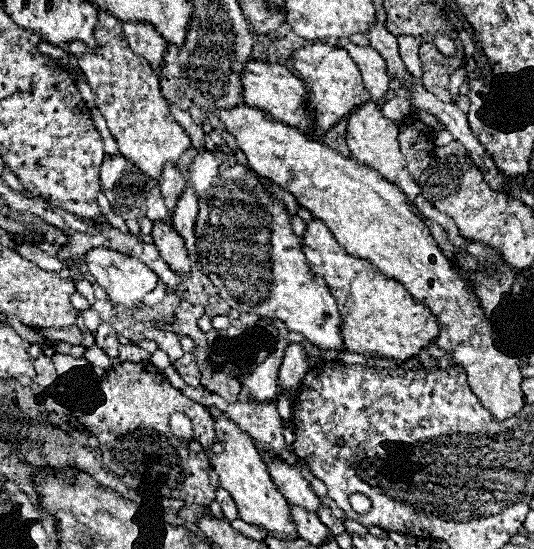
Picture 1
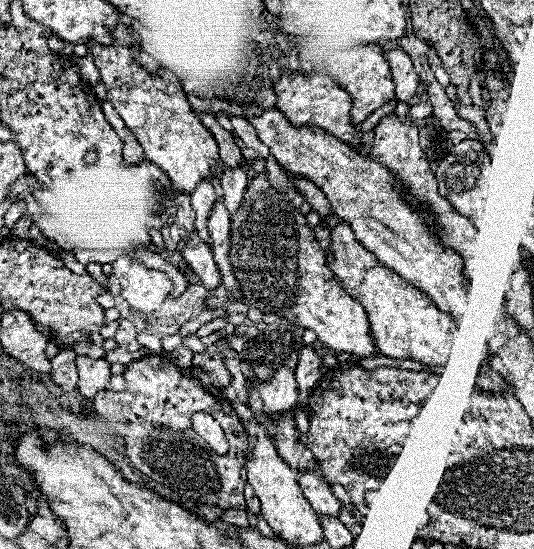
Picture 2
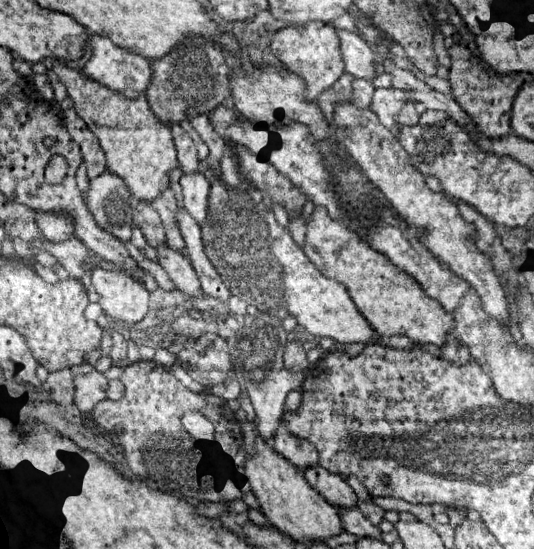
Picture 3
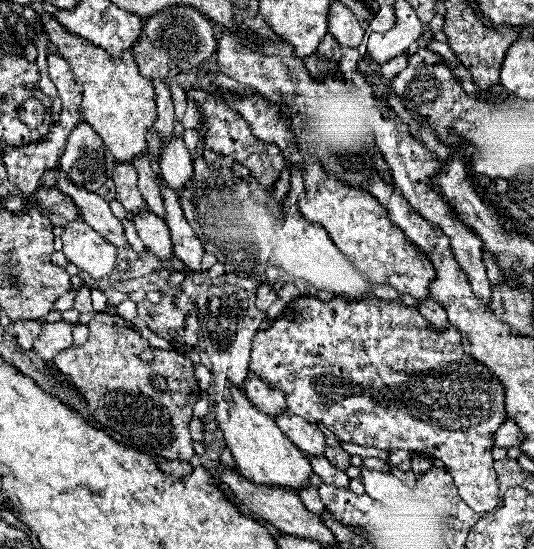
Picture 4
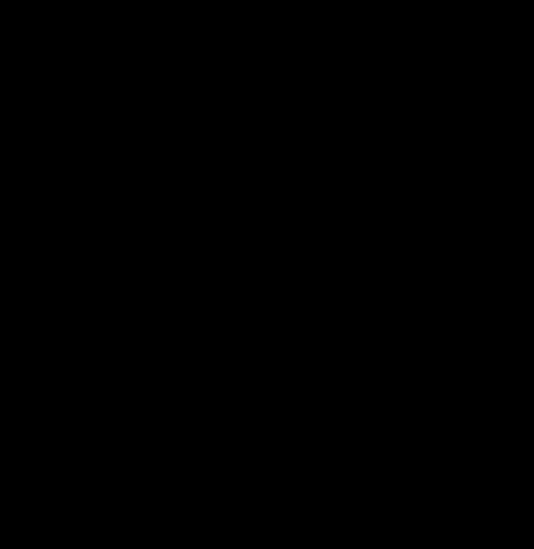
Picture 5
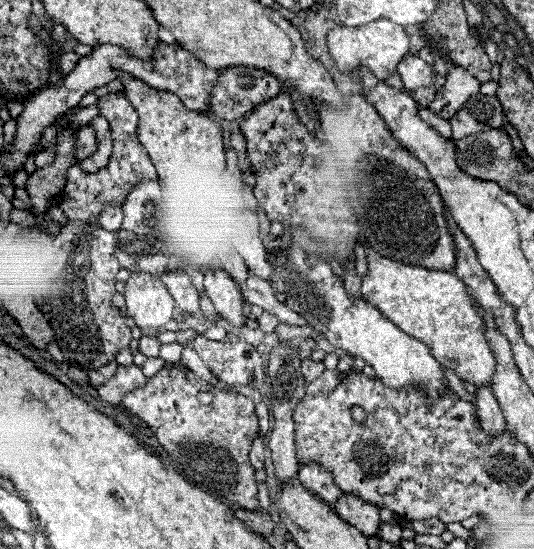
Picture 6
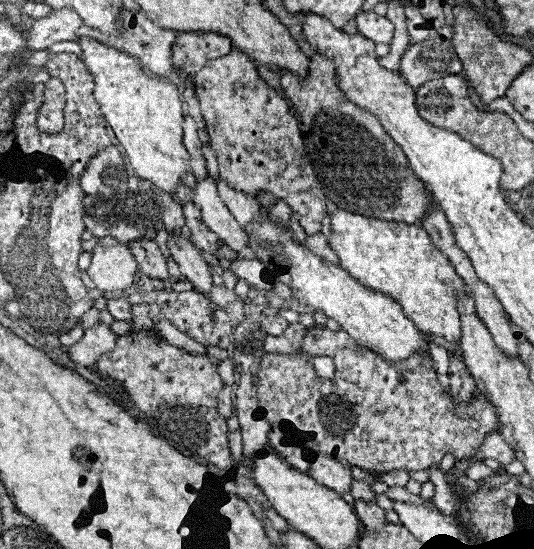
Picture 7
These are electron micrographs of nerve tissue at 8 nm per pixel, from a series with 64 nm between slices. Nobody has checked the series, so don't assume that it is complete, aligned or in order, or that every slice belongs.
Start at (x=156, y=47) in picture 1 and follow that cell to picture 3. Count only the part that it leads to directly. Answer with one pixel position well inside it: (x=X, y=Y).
(x=115, y=68)

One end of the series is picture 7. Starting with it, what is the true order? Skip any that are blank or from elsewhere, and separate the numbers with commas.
7, 6, 4, 3, 2, 1

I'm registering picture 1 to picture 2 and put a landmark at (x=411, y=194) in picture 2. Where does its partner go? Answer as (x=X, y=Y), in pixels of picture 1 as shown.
(x=393, y=196)

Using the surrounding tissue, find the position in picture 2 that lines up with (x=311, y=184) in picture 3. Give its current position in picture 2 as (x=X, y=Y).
(x=344, y=201)

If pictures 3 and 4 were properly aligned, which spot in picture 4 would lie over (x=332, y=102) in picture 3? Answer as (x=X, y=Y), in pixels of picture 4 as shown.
(x=313, y=67)

